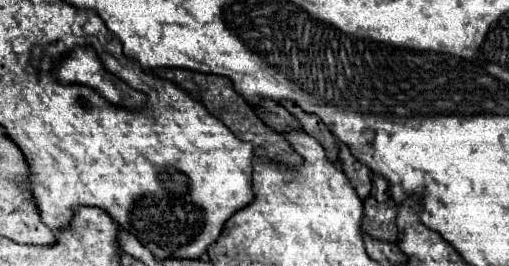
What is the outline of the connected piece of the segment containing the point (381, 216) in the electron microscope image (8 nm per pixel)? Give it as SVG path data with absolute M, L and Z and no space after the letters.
M369 194L363 200L365 206L365 218L363 218L363 228L367 234L373 238L385 240L385 242L397 242L397 226L395 226L395 214L397 214L397 204L389 198L385 202L377 202L375 194Z

